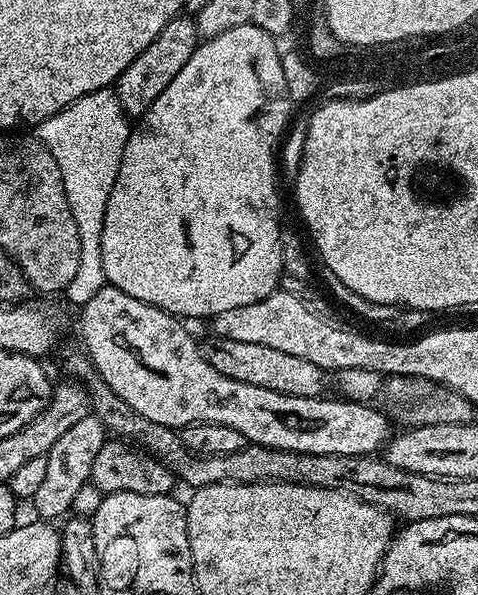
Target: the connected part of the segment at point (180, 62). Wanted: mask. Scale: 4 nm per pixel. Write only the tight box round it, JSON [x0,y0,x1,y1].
[113,17,200,117]

